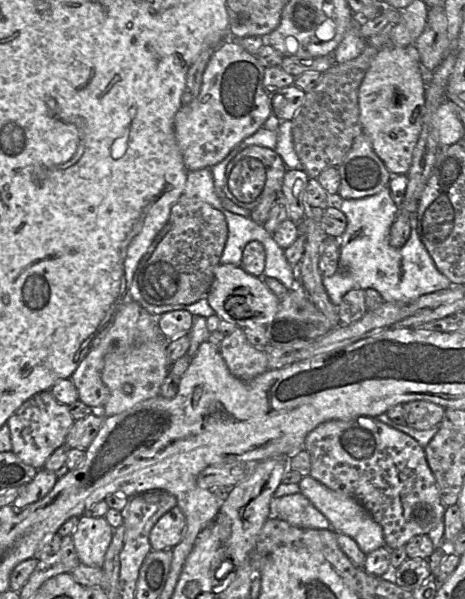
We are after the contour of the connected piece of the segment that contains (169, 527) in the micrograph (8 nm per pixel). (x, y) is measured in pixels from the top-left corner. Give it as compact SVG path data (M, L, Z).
M179 506L165 513L154 525L150 533L150 543L154 551L174 548L183 538L186 517Z

